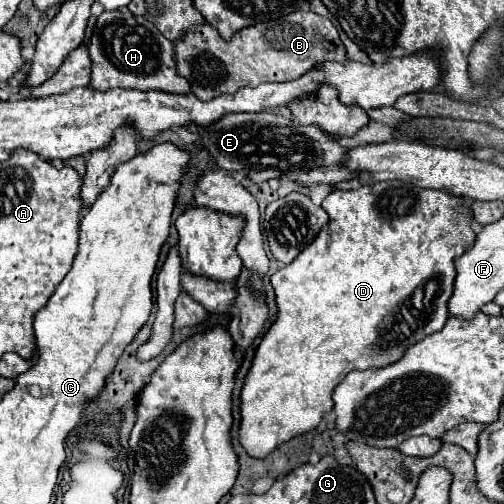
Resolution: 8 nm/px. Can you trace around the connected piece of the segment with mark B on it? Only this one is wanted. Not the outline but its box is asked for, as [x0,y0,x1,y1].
[174,11,346,99]

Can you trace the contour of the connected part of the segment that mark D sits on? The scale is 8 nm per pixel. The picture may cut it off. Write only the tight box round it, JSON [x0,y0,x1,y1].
[238,179,474,459]

